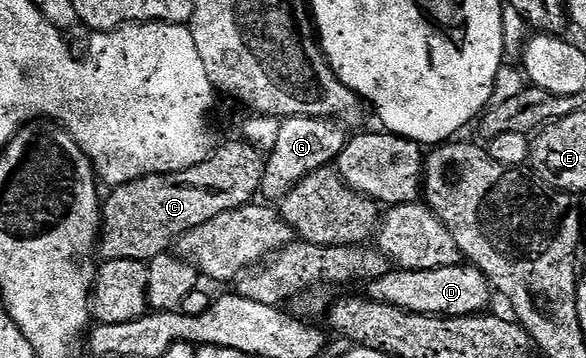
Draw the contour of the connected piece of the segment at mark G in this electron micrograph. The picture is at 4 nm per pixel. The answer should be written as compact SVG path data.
M290 117L282 122L274 149L268 152L265 162L261 196L265 200L283 200L297 183L316 170L333 164L345 147L348 131L335 118Z

